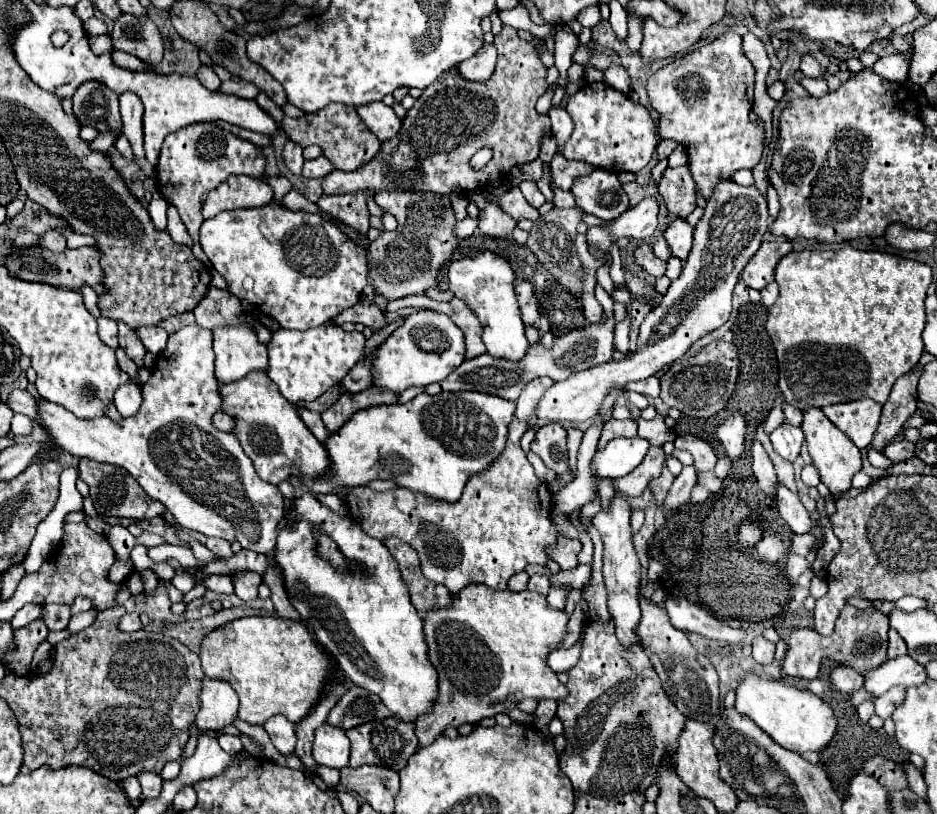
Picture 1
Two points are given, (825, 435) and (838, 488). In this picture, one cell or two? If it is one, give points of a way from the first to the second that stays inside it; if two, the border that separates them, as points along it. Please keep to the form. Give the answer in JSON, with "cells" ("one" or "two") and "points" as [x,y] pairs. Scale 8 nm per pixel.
{"cells":"one","points":[[836,469]]}

